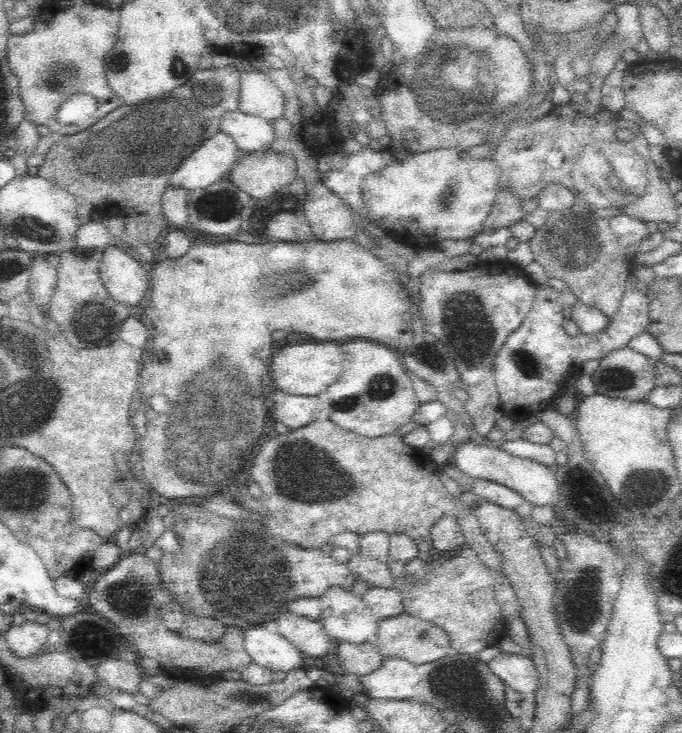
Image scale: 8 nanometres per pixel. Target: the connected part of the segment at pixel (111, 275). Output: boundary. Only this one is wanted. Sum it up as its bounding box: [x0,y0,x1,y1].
[99,241,148,304]

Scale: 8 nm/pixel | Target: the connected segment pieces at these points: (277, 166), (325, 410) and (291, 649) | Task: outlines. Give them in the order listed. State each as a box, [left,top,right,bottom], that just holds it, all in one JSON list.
[[228,149,296,199],[274,340,421,438],[244,626,305,673]]

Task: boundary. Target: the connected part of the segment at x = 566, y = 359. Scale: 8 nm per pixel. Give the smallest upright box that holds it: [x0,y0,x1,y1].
[492,275,650,421]

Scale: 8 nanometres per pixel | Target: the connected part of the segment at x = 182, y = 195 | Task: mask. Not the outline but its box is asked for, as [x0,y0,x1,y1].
[161,187,188,229]

